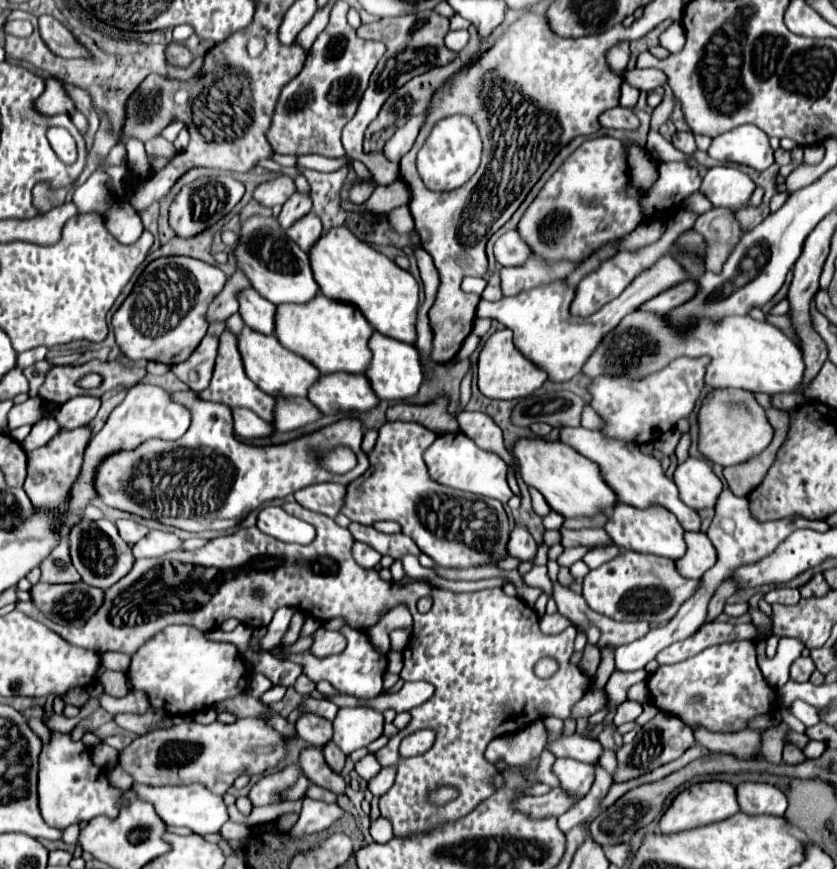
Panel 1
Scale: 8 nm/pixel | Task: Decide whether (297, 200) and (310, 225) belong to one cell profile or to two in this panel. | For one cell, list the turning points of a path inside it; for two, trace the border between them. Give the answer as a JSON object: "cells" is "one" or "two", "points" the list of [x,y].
{"cells":"two","points":[[286,231],[291,226],[296,225],[296,223],[299,220],[302,220],[305,216],[308,216],[312,211]]}

